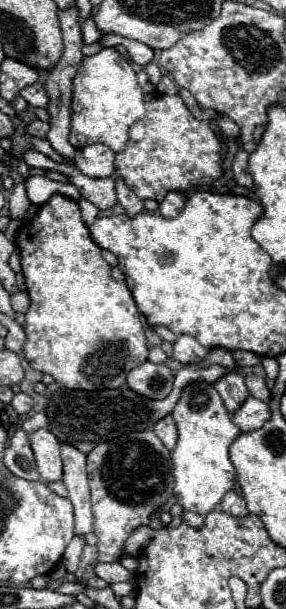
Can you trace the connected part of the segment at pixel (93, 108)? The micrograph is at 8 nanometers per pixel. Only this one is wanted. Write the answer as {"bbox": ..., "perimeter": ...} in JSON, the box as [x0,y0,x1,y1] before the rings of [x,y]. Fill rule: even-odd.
{"bbox":[69,47,145,153],"perimeter":[[[113,47],[101,49],[91,57],[83,57],[75,75],[73,91],[73,123],[69,141],[75,149],[103,143],[115,153],[123,151],[129,141],[129,129],[145,117],[143,89],[137,83],[133,65]]]}

